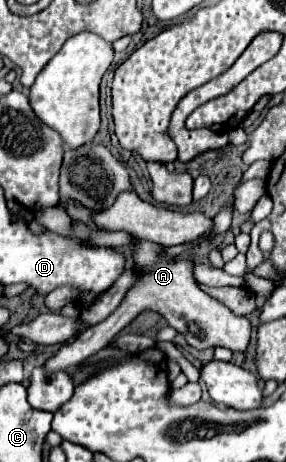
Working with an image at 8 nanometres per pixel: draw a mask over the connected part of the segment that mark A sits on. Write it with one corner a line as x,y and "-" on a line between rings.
204,235
194,242
173,246
173,248
163,248
163,246
157,246
157,244
147,242
147,240
145,242
135,240
135,244
137,244
137,248
135,248
135,264
143,272
141,282
137,282
133,286
133,290
129,290
129,296
125,296
125,300
121,302
117,312
113,312
103,322
99,322
99,324
91,326
89,330
85,330
83,334
79,334
75,338
75,342
61,346
61,350
43,364
45,376
53,378
57,372
69,372
69,368
73,368
79,362
83,362
85,358
97,354
143,310
159,312
169,322
169,326
177,328
187,338
187,342
197,350
205,350
205,348
211,348
211,346
213,348
215,346
225,346
225,348
229,348
233,352
235,350
245,352
245,348
249,344
249,334
251,334
249,320
245,316
235,316
221,302
217,302
215,298
205,294
199,288
199,284
197,284
197,280
193,276
193,262
179,256
181,252
194,248
206,238
207,236

